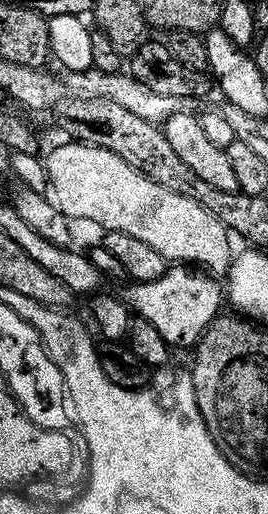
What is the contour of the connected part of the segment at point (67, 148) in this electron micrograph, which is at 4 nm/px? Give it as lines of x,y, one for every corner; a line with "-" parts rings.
67,143
58,145
48,158
46,157
50,196
65,216
73,221
93,220
94,223
101,224
101,229
109,232
122,230
122,234
134,234
134,238
158,250
158,254
162,254
169,262
179,262
185,266
199,266
212,274
227,273
234,259
232,244
228,241
230,232
210,210
204,209
186,194
175,193
151,181
146,174
139,172
110,150
95,148
93,144

